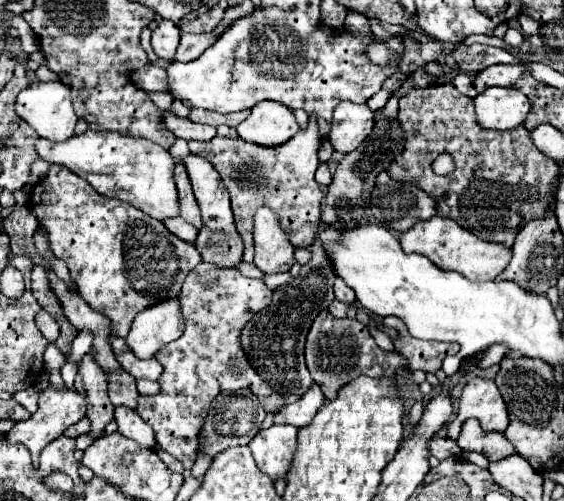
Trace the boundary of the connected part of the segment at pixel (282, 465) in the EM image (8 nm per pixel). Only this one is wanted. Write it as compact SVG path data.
M273 425L259 431L249 449L257 461L257 467L273 481L285 479L297 451L297 433L293 425Z

